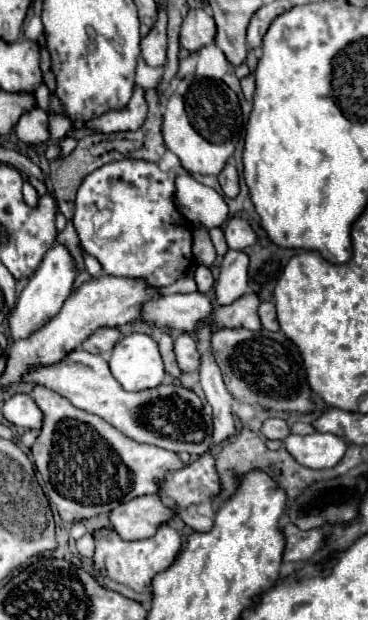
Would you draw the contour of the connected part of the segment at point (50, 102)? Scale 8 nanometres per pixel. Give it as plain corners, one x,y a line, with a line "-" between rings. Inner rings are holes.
40,84
38,88
36,88
36,92
34,92
34,98
36,98
36,104
42,108
42,110
54,110
54,112
62,112
62,108
60,108
60,104
58,104
58,100
54,98
54,96
50,96
50,92
48,92
48,88
44,86
44,84

